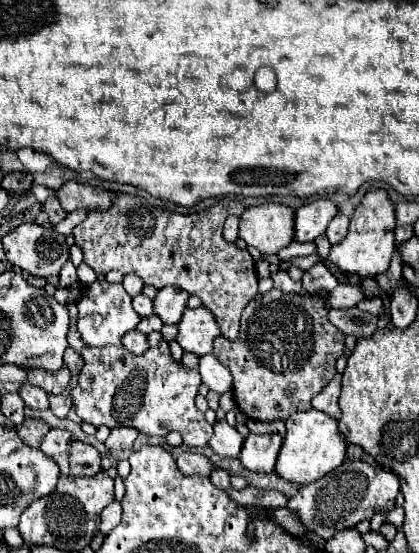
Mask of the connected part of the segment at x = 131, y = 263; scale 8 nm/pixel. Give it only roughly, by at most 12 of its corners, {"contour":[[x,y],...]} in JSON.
{"contour":[[117,193],[73,229],[95,273],[197,295],[237,339],[257,295],[227,243],[225,199],[201,213]]}

